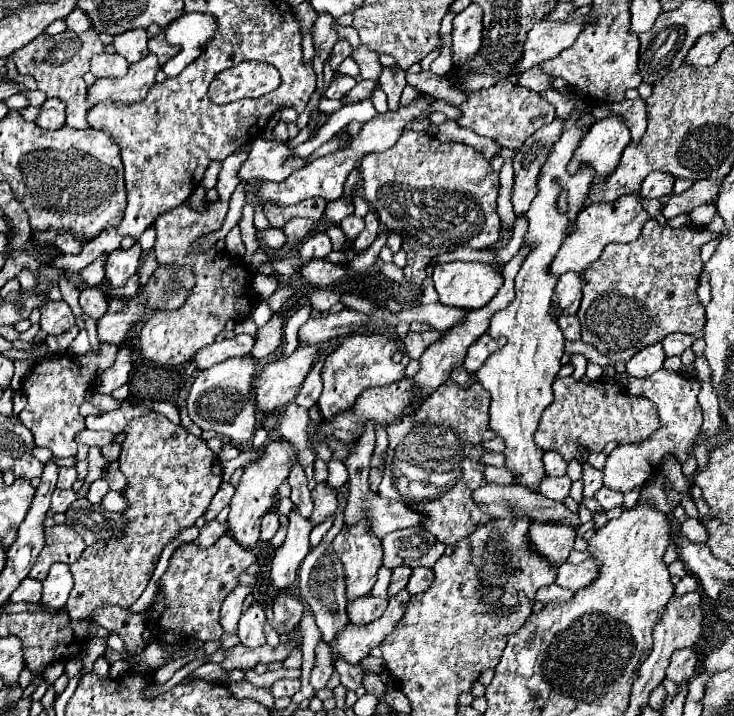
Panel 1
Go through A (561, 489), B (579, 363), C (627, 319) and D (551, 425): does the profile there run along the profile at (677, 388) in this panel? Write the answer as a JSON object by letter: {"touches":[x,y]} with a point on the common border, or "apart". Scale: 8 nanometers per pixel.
{"A":"apart","B":"apart","C":"apart","D":{"touches":[657,414]}}

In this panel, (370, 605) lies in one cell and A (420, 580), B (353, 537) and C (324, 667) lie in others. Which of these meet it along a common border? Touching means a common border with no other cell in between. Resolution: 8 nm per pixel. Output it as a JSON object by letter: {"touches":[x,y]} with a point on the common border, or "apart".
{"A":"apart","B":{"touches":[358,596]},"C":"apart"}

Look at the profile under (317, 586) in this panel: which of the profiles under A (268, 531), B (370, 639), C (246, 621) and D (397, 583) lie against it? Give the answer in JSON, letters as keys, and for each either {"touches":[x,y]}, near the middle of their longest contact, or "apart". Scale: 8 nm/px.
{"A":"apart","B":{"touches":[336,632]},"C":"apart","D":"apart"}

